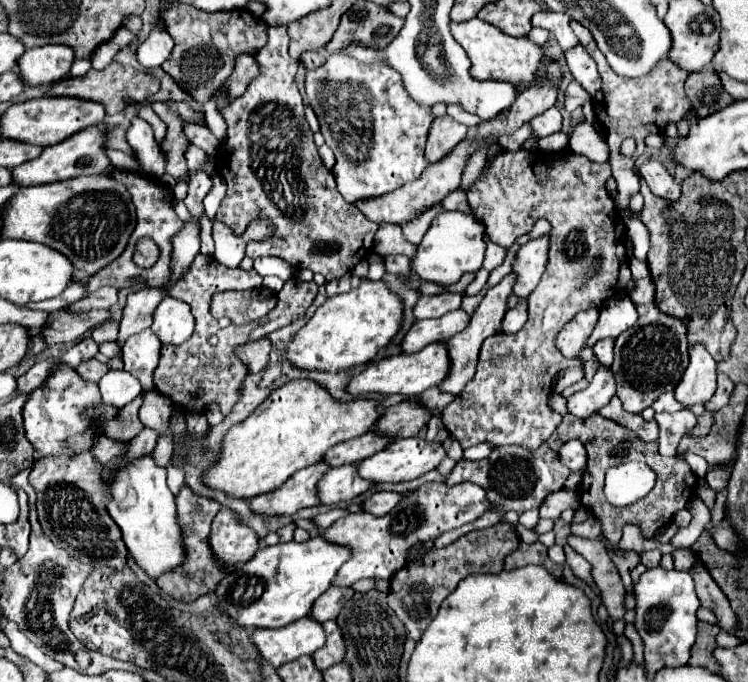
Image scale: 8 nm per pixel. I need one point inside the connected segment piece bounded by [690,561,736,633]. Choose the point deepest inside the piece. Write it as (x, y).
(711, 595)

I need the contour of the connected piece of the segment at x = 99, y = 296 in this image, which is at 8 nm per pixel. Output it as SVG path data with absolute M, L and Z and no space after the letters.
M106 287L106 289L98 289L96 293L92 293L90 297L84 297L80 301L76 301L74 305L70 305L70 311L90 311L90 309L110 309L118 303L118 289L114 287Z

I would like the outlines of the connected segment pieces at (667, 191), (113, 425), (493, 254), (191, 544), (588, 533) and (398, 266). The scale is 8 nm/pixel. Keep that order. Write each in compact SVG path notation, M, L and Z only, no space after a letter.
M646 161L642 167L638 167L638 173L642 179L646 179L650 191L666 201L678 201L680 197L680 185L674 181L674 177L666 171L666 167L658 161Z
M142 397L130 401L126 407L122 407L122 415L114 421L108 420L104 423L104 432L112 439L128 441L144 429L144 425L138 419L138 409L142 405Z
M484 233L484 243L486 243L484 267L486 267L488 271L492 271L492 269L496 269L498 265L504 263L504 257L506 257L508 249L504 249L504 247L500 247L500 245L496 245L496 243L492 243L490 237L488 237L488 233Z
M198 497L192 499L192 503L176 503L176 519L178 525L182 527L182 545L186 551L186 557L182 561L180 567L166 571L164 575L158 577L158 587L162 591L166 591L170 597L174 599L182 599L182 601L194 601L196 597L214 591L218 581L224 577L224 569L220 569L210 553L210 545L208 545L208 533L210 533L210 523L214 519L214 515L220 511L220 505L216 501Z
M590 517L590 519L586 519L584 523L572 523L572 525L570 525L570 533L572 533L572 535L586 537L586 539L596 539L596 541L600 541L601 526L594 517Z
M389 255L385 265L388 273L410 275L410 259L405 255Z

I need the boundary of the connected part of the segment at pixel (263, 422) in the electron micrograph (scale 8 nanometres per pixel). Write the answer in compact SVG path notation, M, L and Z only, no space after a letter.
M310 379L290 381L278 387L250 417L228 429L228 433L222 439L220 457L206 471L202 471L202 483L234 499L252 499L256 495L274 491L280 485L284 485L286 479L296 471L322 461L322 455L330 447L354 439L358 435L364 435L370 429L370 425L374 425L374 421L380 417L376 407L378 403L372 399L354 399L348 403L338 403L324 387L320 387Z

